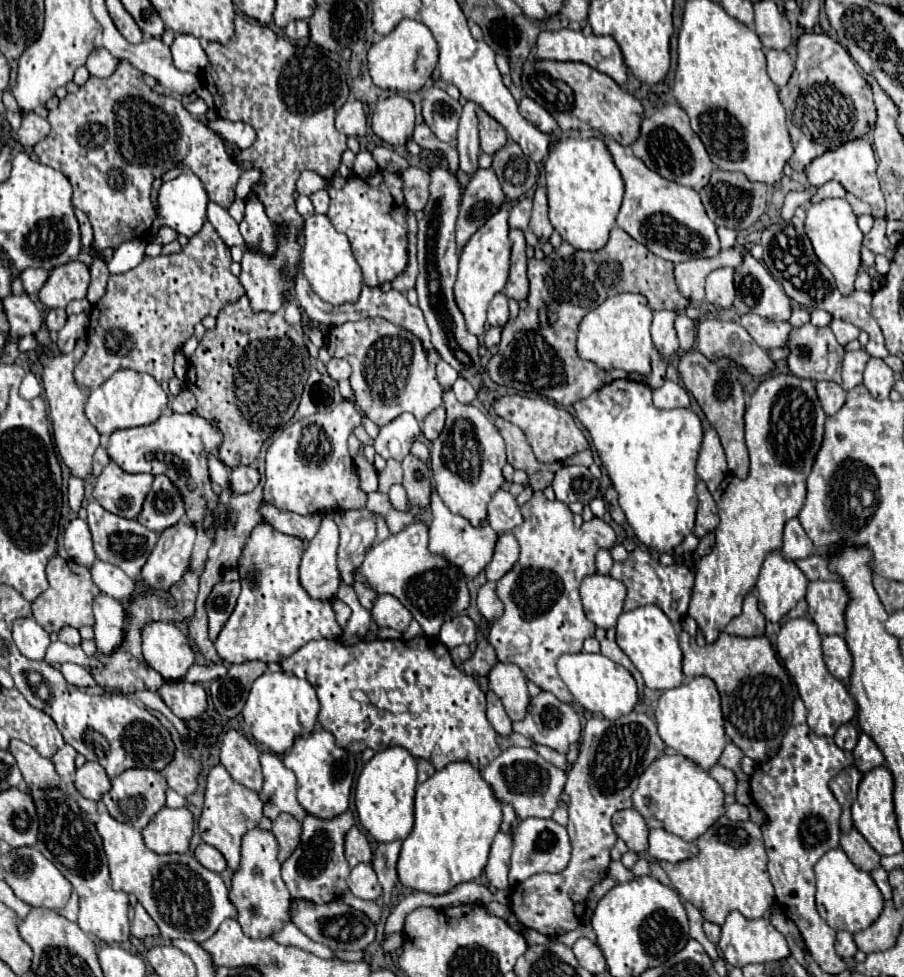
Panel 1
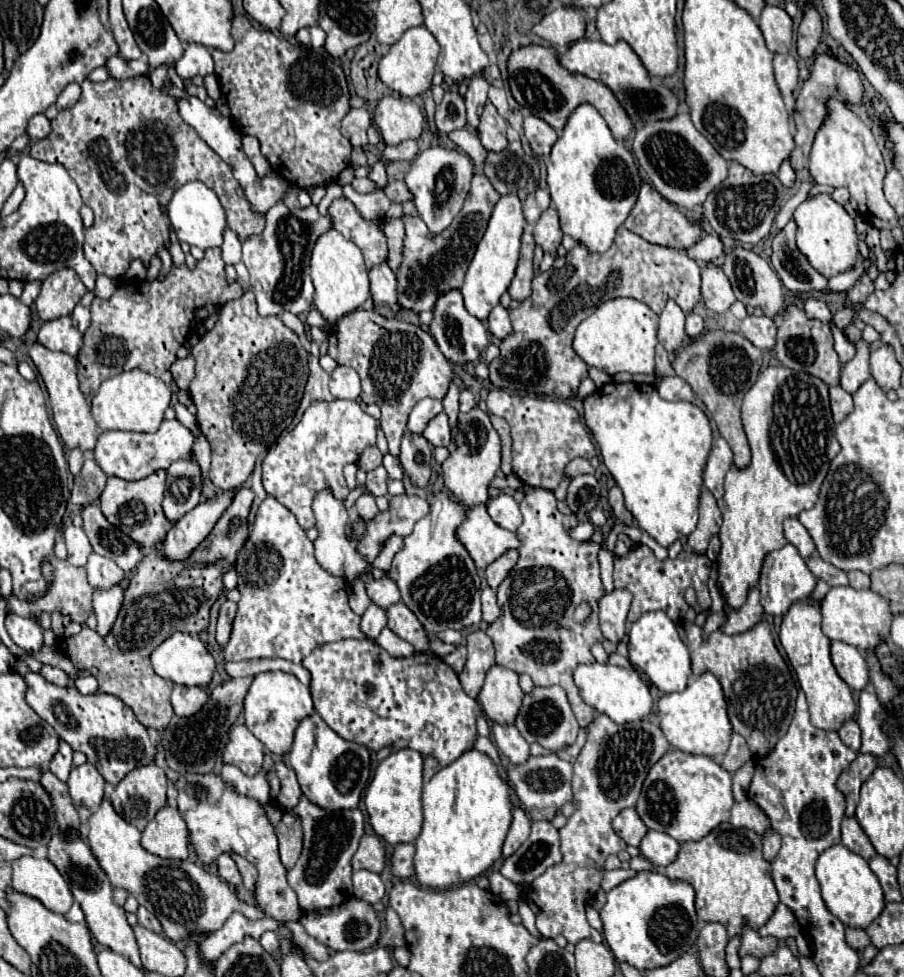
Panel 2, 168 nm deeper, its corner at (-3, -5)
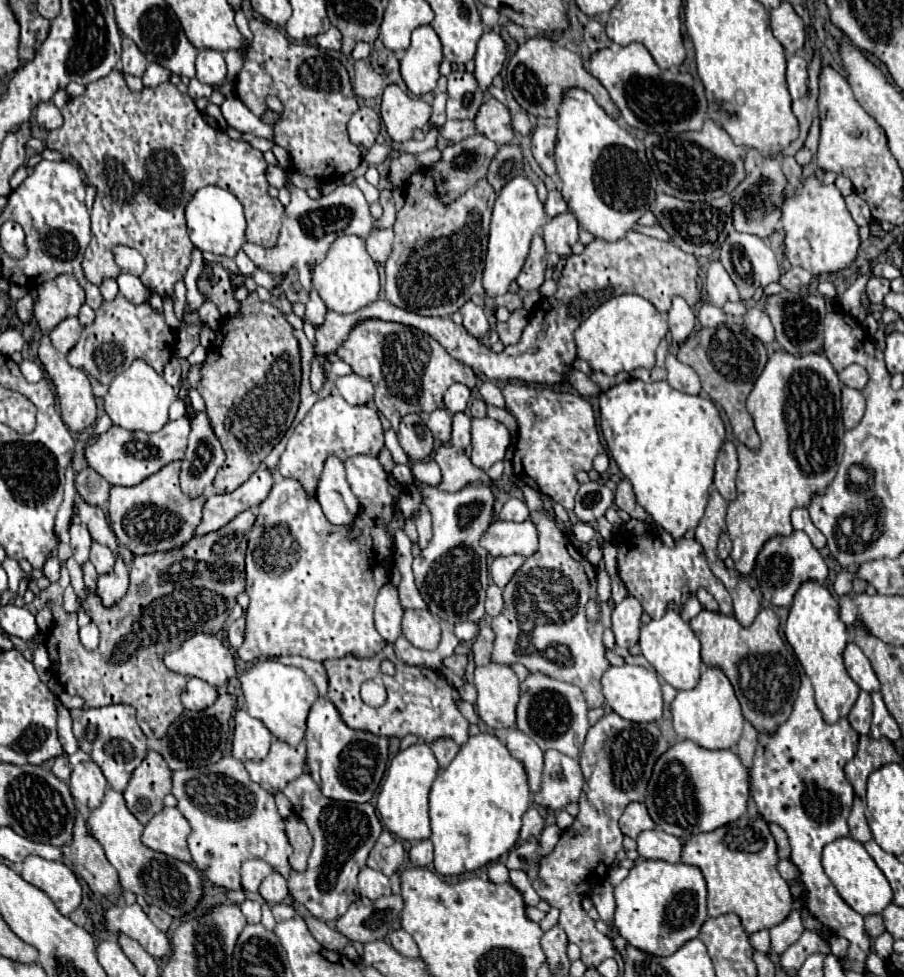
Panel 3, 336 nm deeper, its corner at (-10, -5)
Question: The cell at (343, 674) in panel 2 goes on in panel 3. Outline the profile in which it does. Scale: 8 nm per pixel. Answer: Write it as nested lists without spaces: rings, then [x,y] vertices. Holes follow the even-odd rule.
[[[386,645],[380,653],[372,655],[372,657],[354,657],[354,655],[346,655],[340,659],[328,659],[324,661],[326,673],[328,673],[328,699],[334,703],[334,707],[338,709],[342,721],[356,731],[368,731],[372,735],[378,737],[406,737],[406,735],[416,735],[420,737],[424,743],[434,743],[436,739],[442,737],[452,737],[456,745],[464,745],[470,737],[468,729],[470,729],[470,721],[460,713],[458,709],[458,701],[460,693],[458,689],[448,683],[438,671],[428,669],[428,667],[416,667],[416,665],[406,665],[404,661],[400,661],[394,651],[392,645]],[[382,659],[394,659],[396,665],[396,675],[388,677],[384,673],[380,673],[380,661]],[[368,679],[380,679],[388,691],[388,699],[382,707],[370,707],[360,699],[360,685]]]

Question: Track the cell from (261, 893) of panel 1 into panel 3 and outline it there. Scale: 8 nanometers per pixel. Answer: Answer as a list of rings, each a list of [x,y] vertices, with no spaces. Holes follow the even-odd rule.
[[[222,757],[222,761],[208,765],[206,769],[174,771],[172,781],[174,781],[172,795],[178,799],[178,809],[182,811],[182,815],[188,819],[192,827],[192,833],[188,837],[188,847],[196,863],[196,869],[204,875],[204,879],[229,890],[239,889],[241,888],[240,867],[245,860],[253,858],[270,863],[284,879],[290,877],[288,855],[292,853],[292,849],[284,833],[284,819],[280,817],[274,805],[274,797],[266,793],[260,785],[254,785],[254,781],[250,781],[242,761],[234,757]]]

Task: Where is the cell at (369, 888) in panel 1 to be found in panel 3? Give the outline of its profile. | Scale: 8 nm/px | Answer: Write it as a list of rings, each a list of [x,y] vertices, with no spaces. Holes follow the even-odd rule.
[[[364,867],[358,873],[358,883],[360,883],[360,895],[368,897],[370,901],[374,901],[378,897],[384,897],[384,895],[390,895],[388,877],[384,873],[380,873],[380,871],[370,869],[370,867]]]

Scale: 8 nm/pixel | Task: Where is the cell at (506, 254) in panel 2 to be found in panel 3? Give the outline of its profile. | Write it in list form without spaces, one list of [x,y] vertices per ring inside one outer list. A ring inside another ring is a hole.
[[[514,177],[504,185],[504,189],[498,193],[494,211],[492,211],[492,223],[490,223],[490,241],[488,241],[488,255],[484,263],[484,275],[482,275],[482,287],[486,297],[500,297],[508,293],[508,287],[512,281],[516,281],[520,269],[524,267],[530,239],[536,231],[540,231],[546,225],[548,217],[542,209],[542,203],[536,195],[536,187],[526,177]]]

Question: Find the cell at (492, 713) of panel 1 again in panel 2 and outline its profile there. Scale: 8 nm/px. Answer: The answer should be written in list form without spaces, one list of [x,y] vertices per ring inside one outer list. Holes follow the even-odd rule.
[[[493,725],[493,743],[499,749],[501,755],[507,757],[511,765],[521,765],[529,759],[529,743],[521,737],[521,733],[515,729],[515,725]]]

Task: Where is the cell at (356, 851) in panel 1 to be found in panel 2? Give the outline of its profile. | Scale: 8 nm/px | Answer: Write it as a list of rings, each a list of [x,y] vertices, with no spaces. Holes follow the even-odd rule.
[[[363,835],[357,853],[353,855],[353,869],[367,869],[381,873],[385,869],[385,847],[377,835]]]

